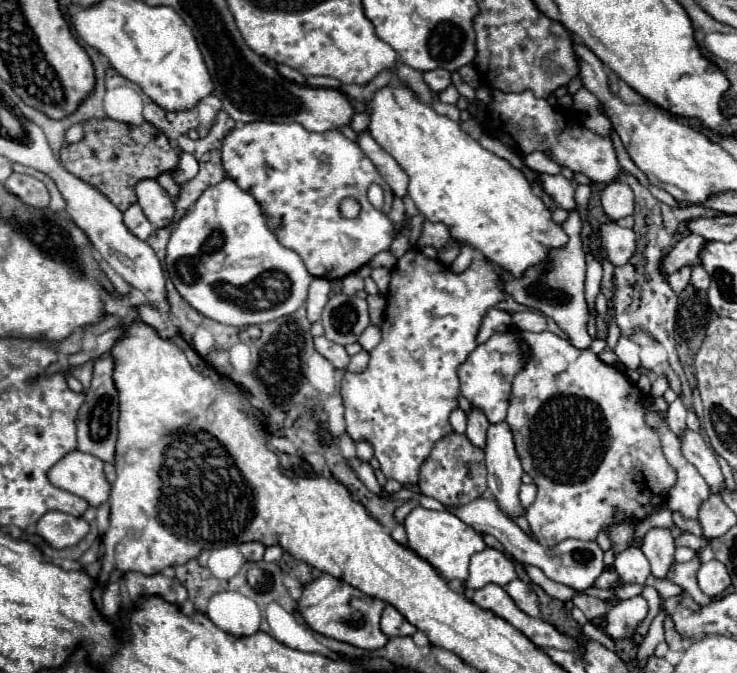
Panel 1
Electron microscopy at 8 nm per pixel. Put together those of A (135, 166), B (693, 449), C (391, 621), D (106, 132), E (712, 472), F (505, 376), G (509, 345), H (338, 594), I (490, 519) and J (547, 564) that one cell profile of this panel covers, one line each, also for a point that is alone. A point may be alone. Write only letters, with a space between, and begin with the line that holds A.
A D
B E
C
F G
H
I J

